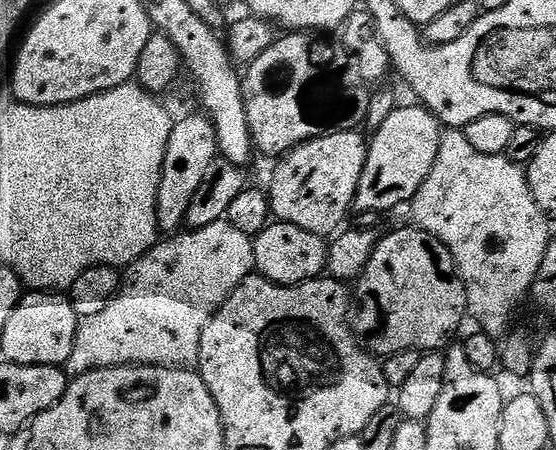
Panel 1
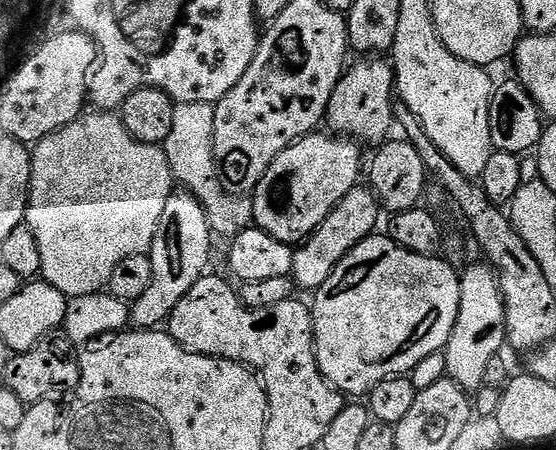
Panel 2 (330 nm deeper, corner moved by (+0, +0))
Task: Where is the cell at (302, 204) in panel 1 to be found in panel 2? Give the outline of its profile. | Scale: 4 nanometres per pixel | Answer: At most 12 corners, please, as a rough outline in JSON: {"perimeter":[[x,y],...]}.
{"perimeter":[[364,58],[341,76],[326,124],[365,145],[394,128],[396,73]]}

